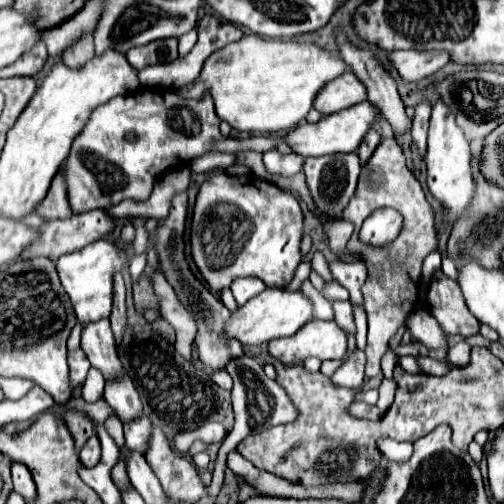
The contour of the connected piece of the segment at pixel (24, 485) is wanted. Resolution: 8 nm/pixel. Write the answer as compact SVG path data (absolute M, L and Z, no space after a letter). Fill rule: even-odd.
M13 462L11 464L11 476L13 476L13 488L15 488L15 492L23 494L25 500L33 500L35 498L35 484L33 484L31 472L23 464Z

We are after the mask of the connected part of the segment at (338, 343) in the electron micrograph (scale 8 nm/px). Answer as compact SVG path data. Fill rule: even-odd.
M311 320L295 336L271 340L269 356L281 360L285 366L301 364L305 358L315 356L319 360L343 358L347 352L345 332L335 322Z

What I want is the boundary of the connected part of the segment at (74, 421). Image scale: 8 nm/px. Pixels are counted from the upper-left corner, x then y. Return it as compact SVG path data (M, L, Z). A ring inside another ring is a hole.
M75 410L67 412L67 414L63 416L63 420L67 422L67 426L69 426L71 434L73 434L75 448L81 450L83 444L85 444L85 442L89 440L89 436L93 434L93 422L91 422L87 416L83 416L83 414L75 412Z

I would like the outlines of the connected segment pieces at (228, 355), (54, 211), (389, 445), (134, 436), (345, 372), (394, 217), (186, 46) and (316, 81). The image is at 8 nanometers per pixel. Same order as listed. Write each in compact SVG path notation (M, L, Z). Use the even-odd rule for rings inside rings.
M177 194L173 198L171 204L171 212L169 216L163 220L163 226L157 230L157 254L159 254L159 262L161 262L161 270L167 278L167 282L173 286L173 290L177 292L179 300L185 304L185 308L191 310L191 314L197 320L197 348L199 348L199 356L201 362L205 366L211 366L215 370L223 370L227 366L227 362L243 356L243 348L239 342L235 340L227 340L223 336L223 324L229 320L231 312L225 308L225 304L215 298L211 294L211 290L197 278L197 274L193 272L187 256L185 256L185 242L183 242L183 232L185 232L185 218L187 218L187 194Z
M61 174L53 178L47 196L41 200L41 204L37 204L35 214L45 220L59 220L59 218L67 218L73 214L67 202L67 190L65 190L65 182Z
M381 440L379 450L387 456L389 462L407 462L413 452L413 444L399 444L393 440Z
M147 416L133 420L131 424L125 424L125 444L131 450L137 450L141 454L147 452L149 440L151 440L151 422Z
M357 348L349 358L343 360L343 364L331 376L331 382L341 388L357 390L363 386L363 378L365 378L363 368L365 368L365 352Z
M381 208L375 210L361 226L359 230L359 240L371 246L385 246L391 240L395 240L395 236L399 236L403 228L403 216L391 208Z
M195 30L183 34L183 36L179 38L179 56L185 56L185 54L193 48L195 42L197 42L197 32L195 32Z
M245 34L241 40L229 44L227 48L209 56L207 64L203 64L200 76L192 83L177 90L183 98L200 99L207 91L211 94L217 116L240 131L247 132L277 132L289 130L301 124L307 112L313 106L317 92L333 78L341 76L347 70L347 64L337 56L321 50L315 44L297 44L297 42L283 42L283 40L263 40L257 34ZM204 72L211 72L213 78L204 78Z

